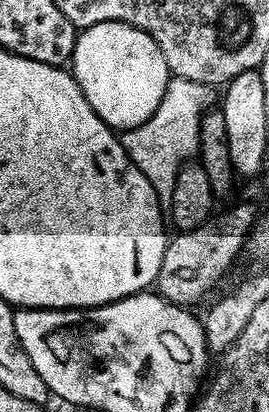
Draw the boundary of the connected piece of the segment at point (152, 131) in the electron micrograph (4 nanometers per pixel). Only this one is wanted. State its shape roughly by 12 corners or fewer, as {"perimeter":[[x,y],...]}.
{"perimeter":[[172,78],[161,105],[122,132],[128,157],[170,208],[217,95]]}

